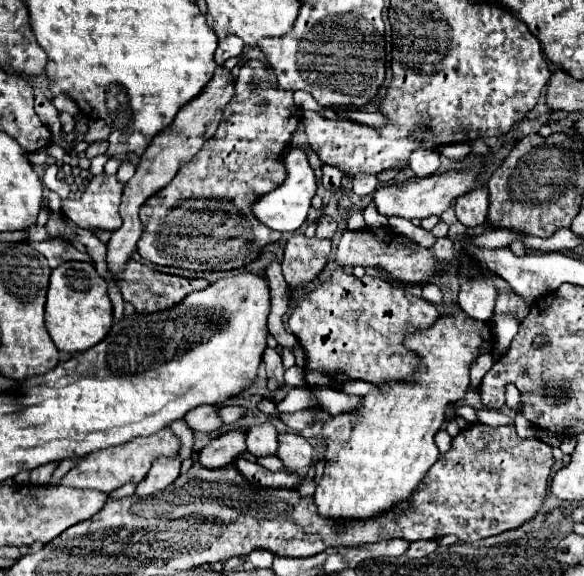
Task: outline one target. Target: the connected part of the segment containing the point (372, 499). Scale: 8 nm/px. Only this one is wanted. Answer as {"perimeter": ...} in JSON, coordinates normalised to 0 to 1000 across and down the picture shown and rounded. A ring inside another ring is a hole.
{"perimeter":[[[788,540],[781,547],[753,547],[753,554],[736,571],[699,582],[695,602],[705,606],[723,630],[702,672],[654,668],[640,682],[630,682],[606,717],[562,724],[555,731],[555,759],[562,769],[558,814],[555,832],[541,845],[538,873],[545,891],[558,901],[627,905],[702,870],[702,863],[712,856],[712,845],[723,839],[743,800],[750,800],[753,793],[753,783],[743,769],[743,755],[760,731],[764,703],[771,696],[795,693],[805,668],[805,634],[822,613],[842,609],[846,585],[839,561],[808,554]]]}

